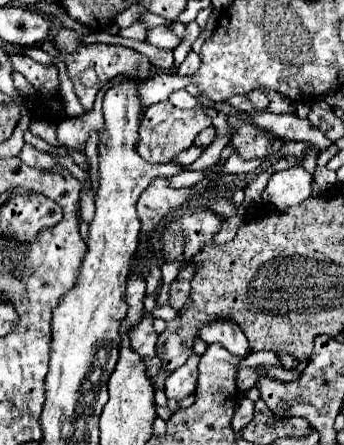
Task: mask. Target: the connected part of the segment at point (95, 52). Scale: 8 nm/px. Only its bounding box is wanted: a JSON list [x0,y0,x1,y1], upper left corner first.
[41,41,153,111]

